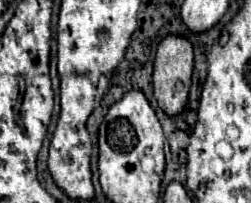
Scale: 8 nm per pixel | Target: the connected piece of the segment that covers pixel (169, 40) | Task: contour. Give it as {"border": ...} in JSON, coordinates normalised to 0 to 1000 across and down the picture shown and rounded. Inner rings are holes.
{"border":[[[669,167],[645,187],[614,286],[614,473],[629,522],[693,571],[709,562],[749,483],[765,384],[773,246],[749,187]]]}

